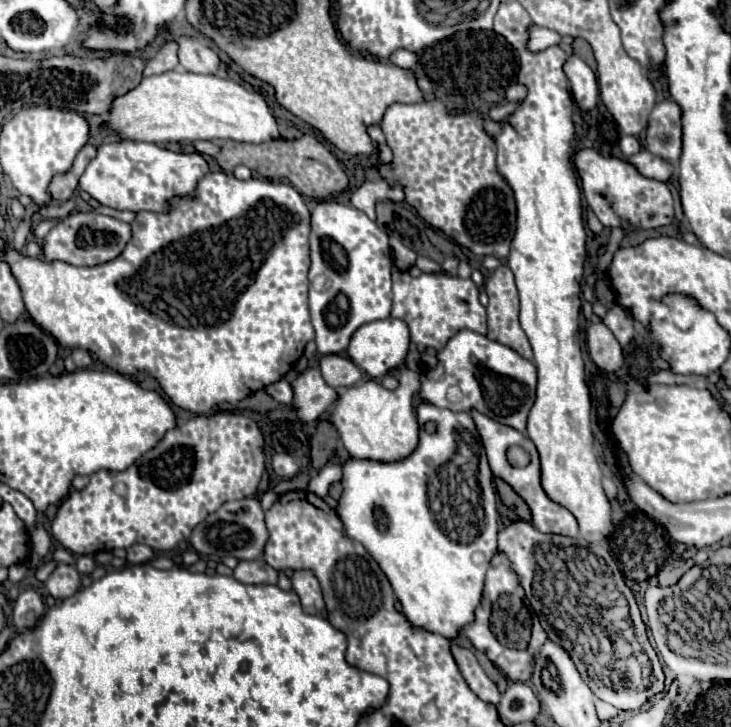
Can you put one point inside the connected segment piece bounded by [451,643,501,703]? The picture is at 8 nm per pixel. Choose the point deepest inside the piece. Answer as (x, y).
(481, 685)

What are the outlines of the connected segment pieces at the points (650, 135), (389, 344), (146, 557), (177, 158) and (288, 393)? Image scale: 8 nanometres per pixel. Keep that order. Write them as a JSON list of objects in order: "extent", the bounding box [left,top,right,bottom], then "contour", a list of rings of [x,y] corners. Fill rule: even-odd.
[{"extent":[647,99,683,163],"contour":[[[665,99],[653,107],[647,127],[647,149],[671,163],[677,163],[683,147],[683,111],[673,99]]]},{"extent":[349,319,409,379],"contour":[[[383,319],[383,321],[371,321],[369,325],[363,325],[361,329],[357,329],[357,333],[353,335],[353,341],[349,343],[349,357],[353,357],[353,361],[357,361],[357,365],[373,379],[377,377],[385,377],[389,375],[391,369],[401,371],[401,367],[405,365],[407,353],[409,353],[409,327],[405,325],[405,321],[401,319]]]},{"extent":[127,543,155,563],"contour":[[[135,543],[127,549],[127,561],[129,563],[147,563],[155,557],[155,551],[143,543]]]},{"extent":[79,141,209,211],"contour":[[[115,141],[97,147],[97,157],[87,165],[79,185],[101,205],[129,211],[165,211],[173,195],[193,193],[197,181],[209,173],[199,153],[183,155],[141,141]]]},{"extent":[267,379,293,403],"contour":[[[285,379],[269,385],[269,387],[267,387],[267,393],[269,393],[277,403],[291,403],[291,399],[293,399],[291,385],[289,385]]]}]

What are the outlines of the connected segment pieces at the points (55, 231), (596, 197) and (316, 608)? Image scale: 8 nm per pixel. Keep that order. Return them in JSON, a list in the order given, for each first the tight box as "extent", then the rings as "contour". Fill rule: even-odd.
[{"extent":[41,211,131,267],"contour":[[[89,211],[89,213],[73,213],[65,219],[59,219],[57,225],[45,235],[41,249],[43,249],[45,261],[49,263],[65,261],[69,265],[93,267],[93,265],[101,265],[119,257],[125,245],[129,243],[129,239],[131,239],[129,223],[123,223],[109,215]]]},{"extent":[573,149,675,231],"contour":[[[581,149],[573,157],[575,169],[581,177],[581,187],[589,209],[605,227],[621,227],[623,231],[657,229],[671,225],[675,219],[673,195],[663,181],[649,179],[637,171],[627,159],[603,157],[593,149]]]},{"extent":[291,569,325,615],"contour":[[[299,569],[299,571],[295,571],[291,581],[293,581],[295,593],[301,599],[305,613],[321,615],[325,611],[325,601],[323,601],[323,591],[321,591],[317,577],[307,569]]]}]

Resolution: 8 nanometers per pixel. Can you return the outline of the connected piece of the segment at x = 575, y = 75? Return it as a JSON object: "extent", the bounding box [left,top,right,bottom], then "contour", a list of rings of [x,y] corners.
{"extent":[565,55,599,111],"contour":[[[571,55],[569,61],[565,63],[565,73],[569,77],[571,95],[573,95],[575,103],[581,107],[581,111],[593,109],[597,103],[599,89],[597,89],[597,77],[589,69],[589,65],[583,59],[579,59],[577,55]]]}

